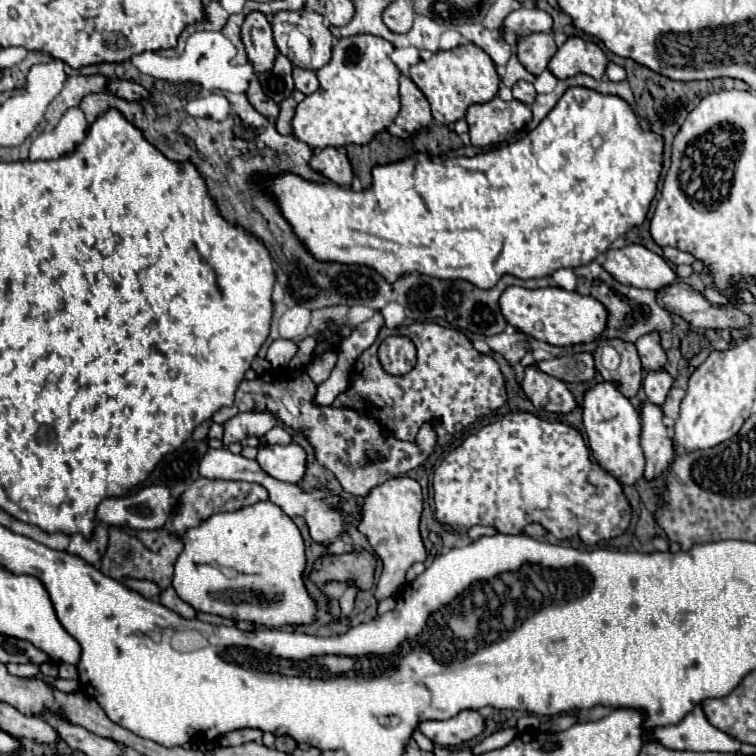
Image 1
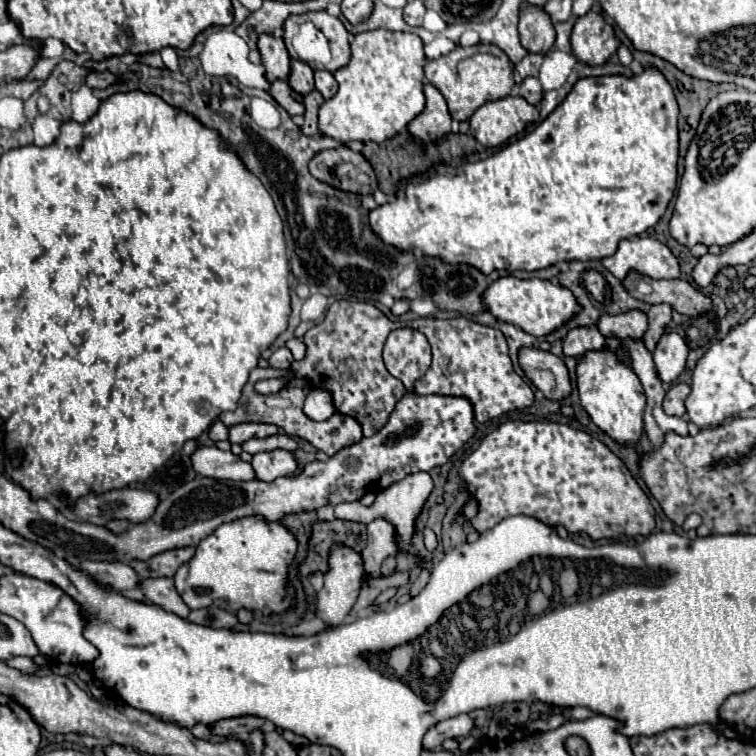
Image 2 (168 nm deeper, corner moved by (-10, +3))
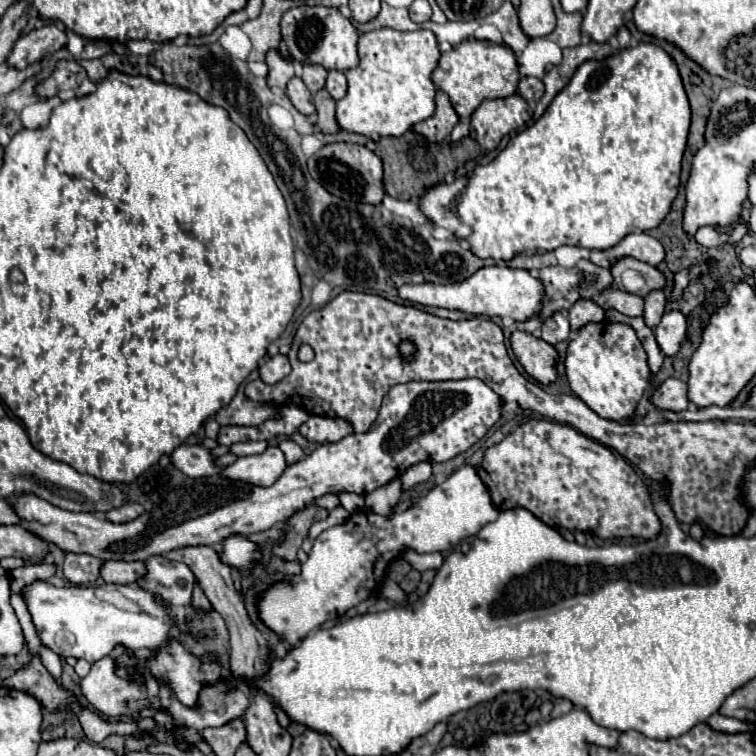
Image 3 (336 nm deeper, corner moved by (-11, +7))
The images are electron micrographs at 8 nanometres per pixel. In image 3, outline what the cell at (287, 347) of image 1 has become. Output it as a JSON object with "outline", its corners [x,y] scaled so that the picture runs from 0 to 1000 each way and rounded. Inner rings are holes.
{"outline":[[[366,468],[366,471],[358,471],[351,481],[345,481],[343,489],[345,489],[345,503],[348,505],[364,508],[385,492],[385,484],[382,484],[382,476],[380,476],[377,468]]]}

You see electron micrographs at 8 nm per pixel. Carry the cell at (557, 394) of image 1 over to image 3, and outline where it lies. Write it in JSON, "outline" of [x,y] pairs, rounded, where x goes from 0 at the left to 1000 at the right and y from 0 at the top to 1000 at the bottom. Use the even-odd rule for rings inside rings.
{"outline":[[[679,439],[676,460],[689,484],[694,487],[694,492],[700,492],[700,497],[705,497],[713,508],[724,511],[737,503],[734,479],[739,468],[729,455],[697,439]]]}

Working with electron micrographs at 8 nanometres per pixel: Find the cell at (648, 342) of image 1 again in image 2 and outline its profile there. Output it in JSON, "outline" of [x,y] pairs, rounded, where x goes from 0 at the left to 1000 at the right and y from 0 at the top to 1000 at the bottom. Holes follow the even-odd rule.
{"outline":[[[865,402],[860,405],[860,410],[854,413],[857,418],[857,437],[852,442],[852,455],[854,460],[862,466],[868,452],[873,450],[873,444],[881,439],[886,423],[889,423],[889,407],[881,405],[881,402]]]}

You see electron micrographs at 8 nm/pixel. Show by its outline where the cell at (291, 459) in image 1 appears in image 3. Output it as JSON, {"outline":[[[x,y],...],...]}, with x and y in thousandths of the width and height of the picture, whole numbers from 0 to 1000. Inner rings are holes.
{"outline":[[[356,590],[348,601],[321,603],[300,616],[295,627],[308,635],[321,635],[337,643],[361,643],[380,619],[377,601],[366,590]]]}

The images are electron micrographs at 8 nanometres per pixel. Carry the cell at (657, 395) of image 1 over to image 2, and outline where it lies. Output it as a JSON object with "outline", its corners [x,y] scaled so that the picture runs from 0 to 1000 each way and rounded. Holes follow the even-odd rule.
{"outline":[[[878,439],[878,444],[870,450],[865,460],[865,481],[873,503],[884,508],[892,505],[907,484],[907,471],[910,471],[910,458],[905,447],[894,439]]]}

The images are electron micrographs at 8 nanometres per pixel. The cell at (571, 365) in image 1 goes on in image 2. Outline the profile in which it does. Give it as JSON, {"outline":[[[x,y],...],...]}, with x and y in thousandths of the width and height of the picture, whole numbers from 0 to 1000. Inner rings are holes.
{"outline":[[[788,431],[757,434],[746,447],[749,471],[770,471],[778,463],[794,463],[799,458],[799,444]]]}

